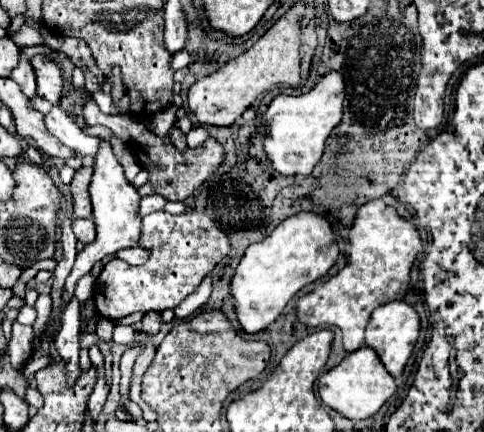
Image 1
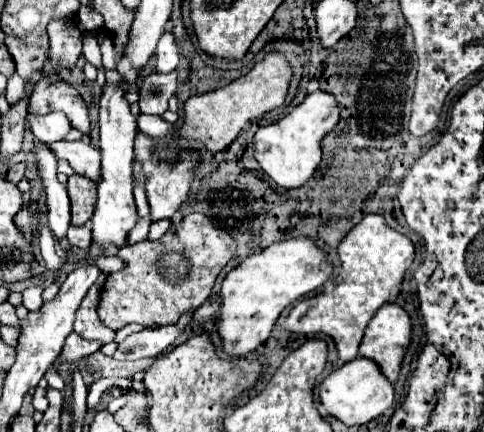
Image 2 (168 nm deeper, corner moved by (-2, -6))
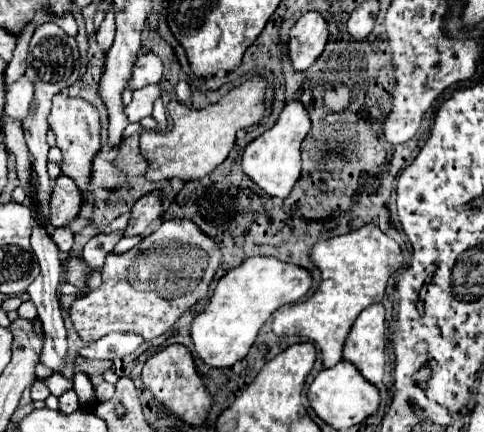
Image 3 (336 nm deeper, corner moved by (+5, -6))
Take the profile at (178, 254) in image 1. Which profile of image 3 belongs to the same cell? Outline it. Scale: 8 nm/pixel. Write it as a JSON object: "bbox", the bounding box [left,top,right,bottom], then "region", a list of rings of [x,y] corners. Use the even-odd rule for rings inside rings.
{"bbox":[70,221,220,343],"region":[[[164,221],[136,249],[106,257],[100,287],[72,301],[70,321],[86,343],[98,341],[112,331],[136,333],[144,341],[152,341],[166,333],[186,309],[206,297],[220,259],[220,247],[192,221]]]}

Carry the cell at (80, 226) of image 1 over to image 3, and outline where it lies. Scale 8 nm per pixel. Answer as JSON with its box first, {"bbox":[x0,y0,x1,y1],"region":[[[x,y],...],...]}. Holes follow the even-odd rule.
{"bbox":[52,227,74,253],"region":[[[60,227],[60,229],[54,229],[52,231],[52,241],[58,245],[60,251],[68,253],[72,249],[72,243],[74,243],[74,235],[68,227]]]}

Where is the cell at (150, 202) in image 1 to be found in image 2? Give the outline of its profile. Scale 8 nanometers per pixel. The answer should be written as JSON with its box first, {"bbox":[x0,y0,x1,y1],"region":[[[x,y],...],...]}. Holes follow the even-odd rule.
{"bbox":[127,217,151,243],"region":[[[141,217],[141,219],[137,221],[137,225],[131,229],[131,235],[127,237],[127,243],[135,243],[135,241],[147,239],[149,227],[151,227],[151,217]]]}

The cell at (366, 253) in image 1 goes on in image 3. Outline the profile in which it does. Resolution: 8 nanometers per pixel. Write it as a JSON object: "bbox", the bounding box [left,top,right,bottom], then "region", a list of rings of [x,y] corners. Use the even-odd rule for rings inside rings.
{"bbox":[272,225,402,367],"region":[[[364,225],[340,237],[318,241],[310,249],[310,259],[322,273],[316,293],[300,303],[280,307],[274,313],[272,331],[278,337],[298,335],[312,339],[322,351],[324,367],[342,361],[344,339],[356,317],[372,303],[382,301],[388,277],[402,265],[402,251],[394,239],[384,235],[376,225]]]}

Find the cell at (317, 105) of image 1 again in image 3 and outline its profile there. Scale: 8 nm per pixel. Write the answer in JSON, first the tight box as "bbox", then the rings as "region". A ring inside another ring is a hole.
{"bbox":[242,101,310,197],"region":[[[292,101],[288,103],[278,121],[274,123],[274,127],[270,127],[268,131],[264,131],[260,137],[256,137],[242,155],[242,171],[262,189],[266,191],[270,197],[288,197],[288,193],[292,191],[294,183],[300,177],[300,145],[306,137],[306,133],[310,131],[310,117],[306,113],[306,109],[302,107],[300,101]]]}

